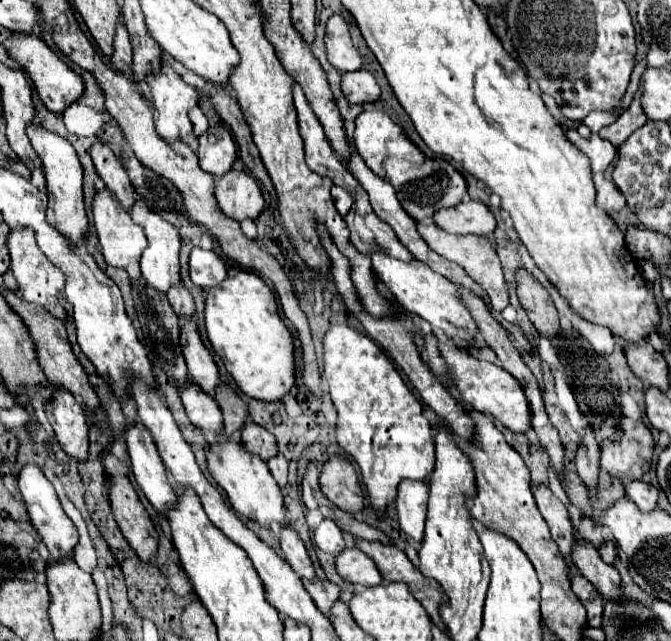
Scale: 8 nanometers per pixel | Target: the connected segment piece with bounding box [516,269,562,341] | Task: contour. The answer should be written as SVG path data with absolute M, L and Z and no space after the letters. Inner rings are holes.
M520 269L516 273L516 279L518 279L518 299L526 309L530 321L534 323L534 327L542 337L552 341L554 337L558 337L562 329L560 329L558 311L548 291L526 269Z

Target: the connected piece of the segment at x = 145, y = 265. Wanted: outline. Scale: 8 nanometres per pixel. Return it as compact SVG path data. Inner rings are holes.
M140 201L134 203L134 209L130 209L130 215L132 215L132 219L144 229L146 239L148 239L148 247L144 249L142 259L140 259L142 277L144 277L144 281L146 281L152 289L156 289L160 295L166 295L172 285L180 285L180 265L178 265L180 235L178 235L178 231L174 229L174 225L170 225L168 221L164 221L162 217L154 215L154 213L150 213L150 211L146 209L146 205L140 203Z

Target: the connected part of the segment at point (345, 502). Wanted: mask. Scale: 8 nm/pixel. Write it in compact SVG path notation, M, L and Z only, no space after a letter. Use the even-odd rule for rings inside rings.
M330 457L322 465L320 485L322 485L322 493L326 493L326 497L334 501L334 505L338 505L340 509L346 509L348 513L354 513L354 515L362 511L364 491L348 459Z

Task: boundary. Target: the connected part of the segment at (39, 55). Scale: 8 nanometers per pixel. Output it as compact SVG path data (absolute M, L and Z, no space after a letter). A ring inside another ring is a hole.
M12 35L10 41L6 41L6 49L28 71L30 79L36 85L40 101L52 113L64 113L64 107L68 107L70 103L76 103L84 95L84 81L82 81L82 77L78 73L74 73L60 59L60 55L56 55L40 37L18 37L18 35Z

